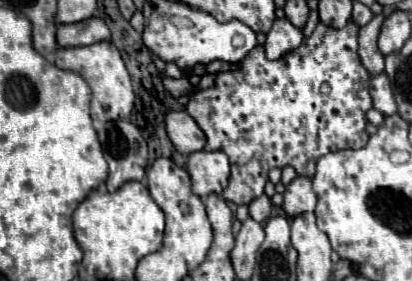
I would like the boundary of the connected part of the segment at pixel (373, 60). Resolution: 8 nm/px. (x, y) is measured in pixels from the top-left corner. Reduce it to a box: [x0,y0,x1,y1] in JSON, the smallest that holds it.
[357,19,385,75]

